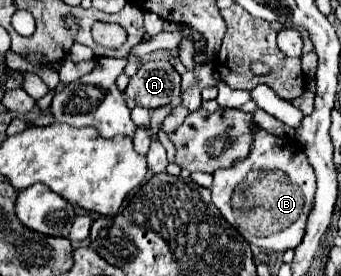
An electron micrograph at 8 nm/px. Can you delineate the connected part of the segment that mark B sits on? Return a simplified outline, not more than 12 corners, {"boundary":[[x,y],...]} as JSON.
{"boundary":[[255,129],[211,199],[261,251],[301,243],[315,189],[305,151]]}

